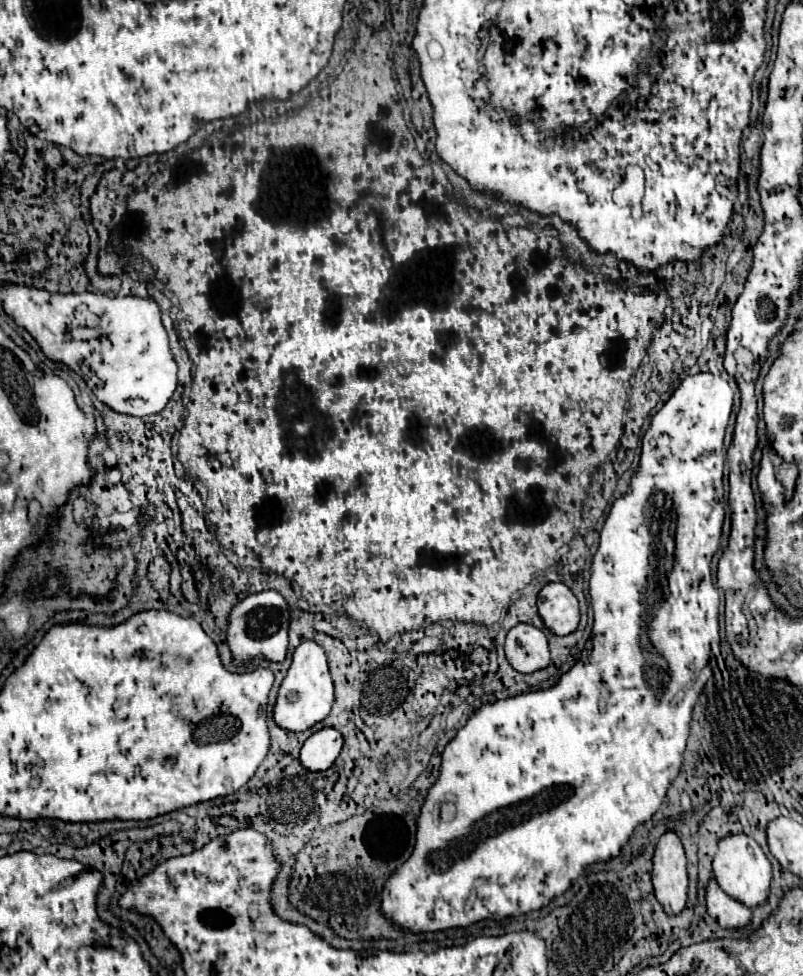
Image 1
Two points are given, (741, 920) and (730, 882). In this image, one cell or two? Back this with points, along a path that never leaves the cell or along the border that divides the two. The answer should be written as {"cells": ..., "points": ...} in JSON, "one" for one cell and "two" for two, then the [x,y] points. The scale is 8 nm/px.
{"cells":"two","points":[[713,878],[718,882],[724,893],[730,895],[732,899],[744,903],[746,907],[751,908]]}

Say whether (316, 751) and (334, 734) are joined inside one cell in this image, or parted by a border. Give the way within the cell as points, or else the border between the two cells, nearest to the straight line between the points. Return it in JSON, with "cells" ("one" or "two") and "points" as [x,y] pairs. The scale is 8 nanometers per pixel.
{"cells":"one","points":[[323,741]]}

